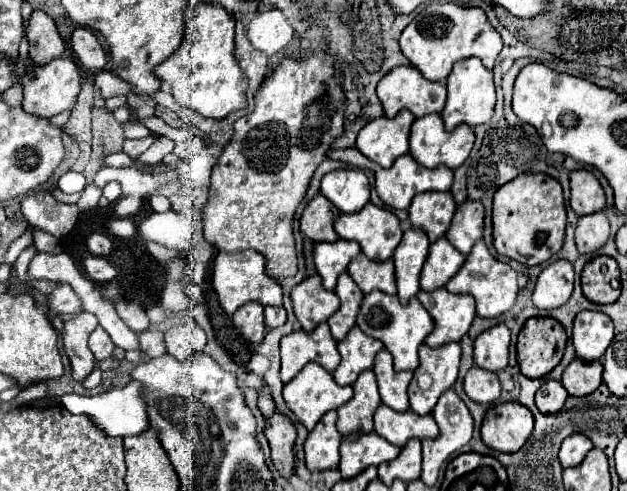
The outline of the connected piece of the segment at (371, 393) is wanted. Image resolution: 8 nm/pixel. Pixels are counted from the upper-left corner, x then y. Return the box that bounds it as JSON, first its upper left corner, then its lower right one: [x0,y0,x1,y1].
[336,368,382,436]

